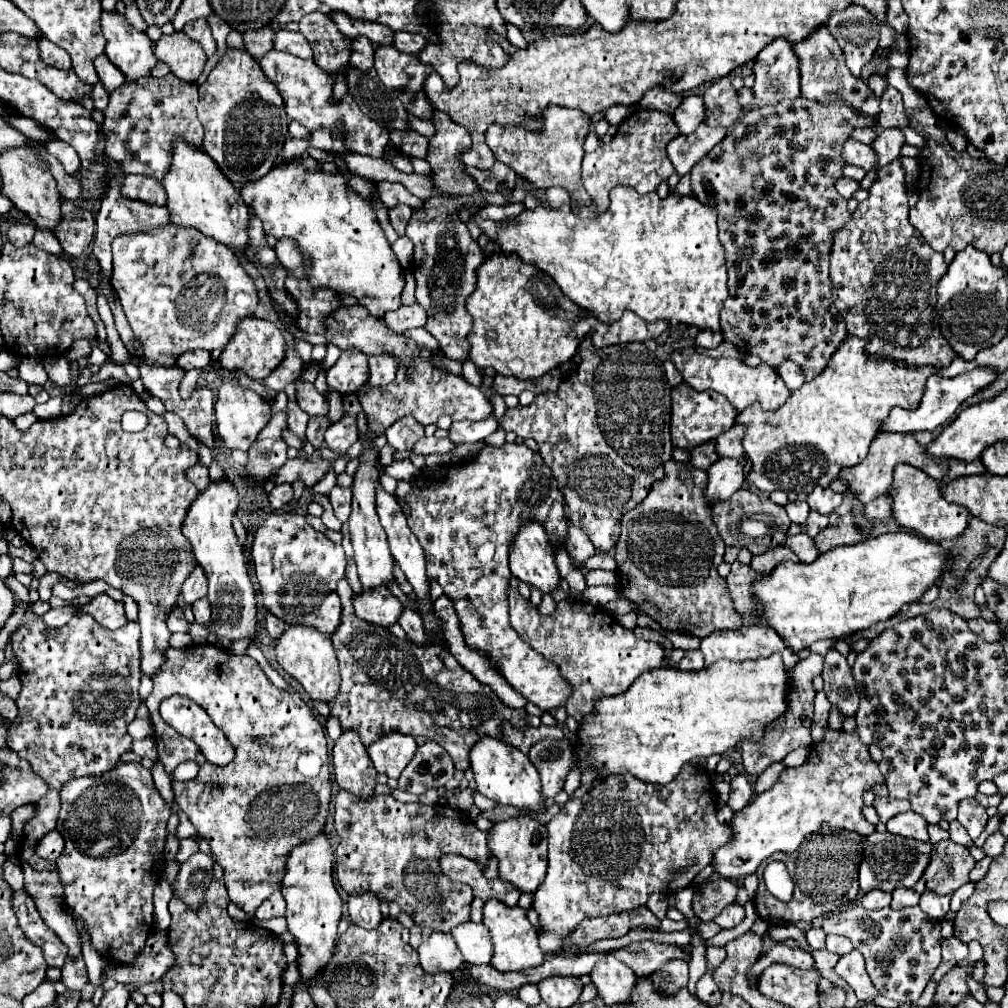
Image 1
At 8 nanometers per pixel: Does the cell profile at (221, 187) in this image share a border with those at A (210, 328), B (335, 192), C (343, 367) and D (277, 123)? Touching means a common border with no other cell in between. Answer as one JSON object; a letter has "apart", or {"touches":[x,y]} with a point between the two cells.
{"A":{"touches":[205,236]},"B":{"touches":[244,200]},"C":"apart","D":{"touches":[220,169]}}

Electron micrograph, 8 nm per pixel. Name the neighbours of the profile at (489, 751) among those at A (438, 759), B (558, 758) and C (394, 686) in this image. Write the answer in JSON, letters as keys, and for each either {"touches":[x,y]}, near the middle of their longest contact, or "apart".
{"A":"apart","B":{"touches":[538,775]},"C":{"touches":[476,742]}}

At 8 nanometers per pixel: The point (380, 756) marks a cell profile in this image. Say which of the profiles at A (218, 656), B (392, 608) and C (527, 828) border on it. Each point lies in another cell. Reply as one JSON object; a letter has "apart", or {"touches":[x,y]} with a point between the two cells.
{"A":"apart","B":"apart","C":"apart"}

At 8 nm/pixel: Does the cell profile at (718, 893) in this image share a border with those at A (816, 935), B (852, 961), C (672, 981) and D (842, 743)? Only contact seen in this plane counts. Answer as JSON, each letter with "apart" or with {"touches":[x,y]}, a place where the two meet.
{"A":"apart","B":"apart","C":"apart","D":{"touches":[727,878]}}

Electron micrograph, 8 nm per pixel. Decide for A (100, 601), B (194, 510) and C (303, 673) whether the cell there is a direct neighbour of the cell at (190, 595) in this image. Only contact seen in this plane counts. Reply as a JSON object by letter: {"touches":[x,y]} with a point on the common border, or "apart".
{"A":"apart","B":{"touches":[206,577]},"C":"apart"}

